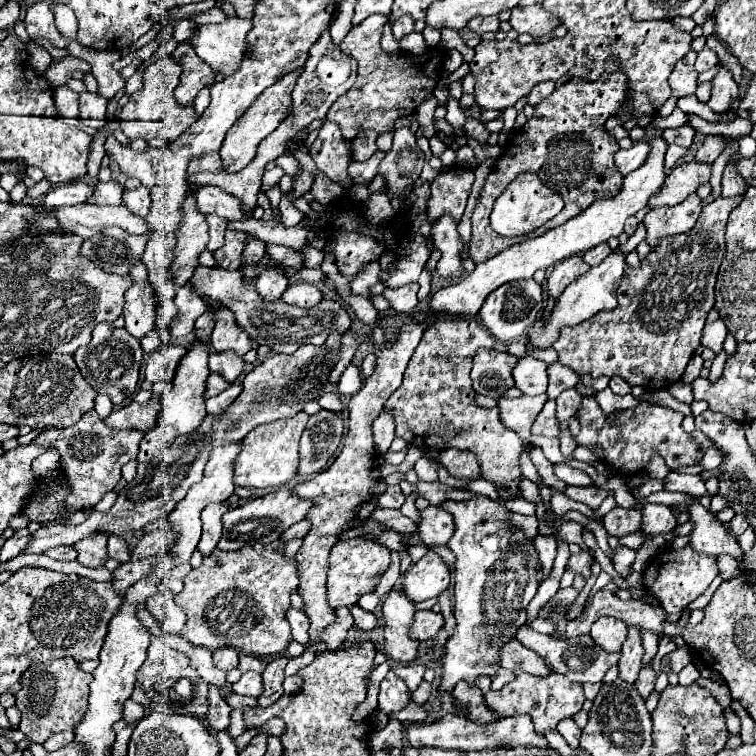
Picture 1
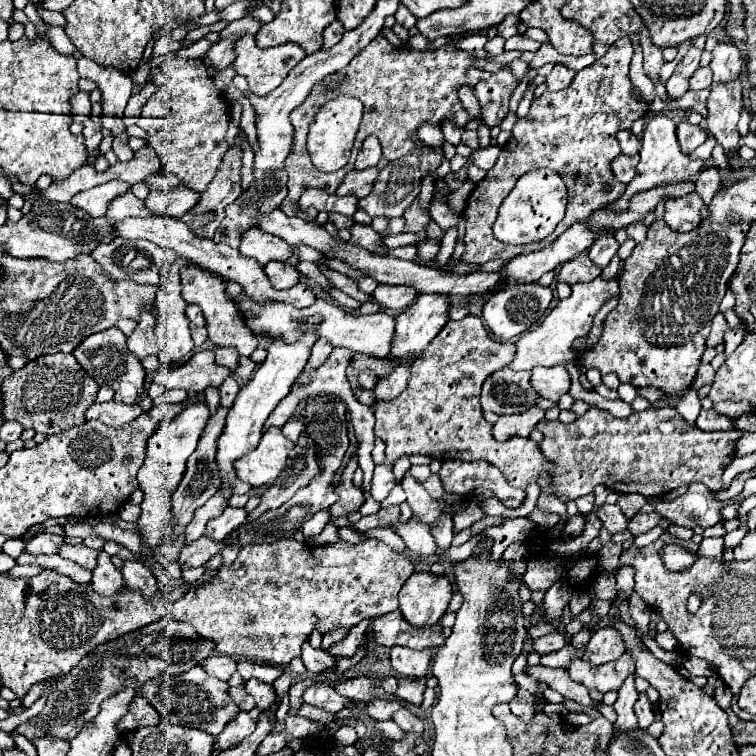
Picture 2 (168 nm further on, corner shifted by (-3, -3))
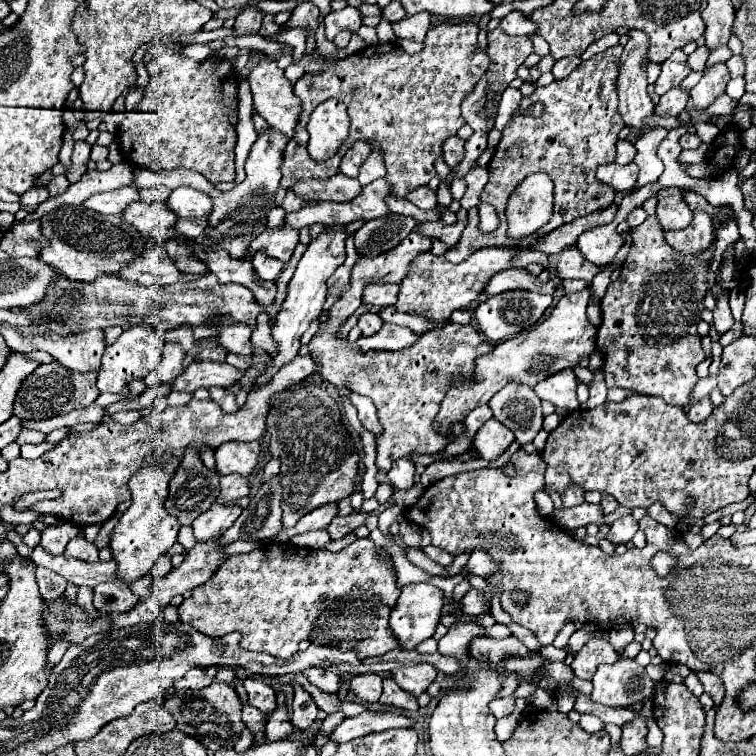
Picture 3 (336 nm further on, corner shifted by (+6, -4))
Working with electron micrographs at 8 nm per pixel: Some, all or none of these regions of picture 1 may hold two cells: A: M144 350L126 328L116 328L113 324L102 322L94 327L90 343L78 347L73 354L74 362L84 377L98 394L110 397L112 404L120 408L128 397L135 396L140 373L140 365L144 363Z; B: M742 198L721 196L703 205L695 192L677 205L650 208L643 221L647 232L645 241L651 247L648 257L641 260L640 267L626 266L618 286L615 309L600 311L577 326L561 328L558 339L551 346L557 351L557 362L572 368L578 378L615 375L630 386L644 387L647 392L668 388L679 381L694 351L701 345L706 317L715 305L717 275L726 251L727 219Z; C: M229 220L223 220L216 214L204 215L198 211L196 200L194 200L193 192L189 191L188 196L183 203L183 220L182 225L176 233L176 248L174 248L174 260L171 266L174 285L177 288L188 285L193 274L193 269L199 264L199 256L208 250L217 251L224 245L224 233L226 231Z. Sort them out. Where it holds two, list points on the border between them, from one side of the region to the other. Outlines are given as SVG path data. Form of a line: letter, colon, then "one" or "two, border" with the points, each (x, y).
A: one
B: two, border (703, 205), (695, 223), (686, 232), (663, 237), (656, 248), (651, 250)
C: two, border (205, 216), (208, 228), (208, 240), (205, 248)

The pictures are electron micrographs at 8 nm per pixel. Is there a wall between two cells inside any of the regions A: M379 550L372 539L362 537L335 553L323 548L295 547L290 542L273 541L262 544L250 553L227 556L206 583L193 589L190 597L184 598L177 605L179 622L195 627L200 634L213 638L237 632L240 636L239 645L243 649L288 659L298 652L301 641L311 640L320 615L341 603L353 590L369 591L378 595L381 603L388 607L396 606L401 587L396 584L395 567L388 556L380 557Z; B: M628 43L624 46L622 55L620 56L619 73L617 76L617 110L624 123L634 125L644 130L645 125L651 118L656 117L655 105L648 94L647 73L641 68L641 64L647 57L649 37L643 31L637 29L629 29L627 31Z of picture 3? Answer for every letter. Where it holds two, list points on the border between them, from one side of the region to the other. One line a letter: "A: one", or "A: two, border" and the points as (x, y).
A: one
B: one

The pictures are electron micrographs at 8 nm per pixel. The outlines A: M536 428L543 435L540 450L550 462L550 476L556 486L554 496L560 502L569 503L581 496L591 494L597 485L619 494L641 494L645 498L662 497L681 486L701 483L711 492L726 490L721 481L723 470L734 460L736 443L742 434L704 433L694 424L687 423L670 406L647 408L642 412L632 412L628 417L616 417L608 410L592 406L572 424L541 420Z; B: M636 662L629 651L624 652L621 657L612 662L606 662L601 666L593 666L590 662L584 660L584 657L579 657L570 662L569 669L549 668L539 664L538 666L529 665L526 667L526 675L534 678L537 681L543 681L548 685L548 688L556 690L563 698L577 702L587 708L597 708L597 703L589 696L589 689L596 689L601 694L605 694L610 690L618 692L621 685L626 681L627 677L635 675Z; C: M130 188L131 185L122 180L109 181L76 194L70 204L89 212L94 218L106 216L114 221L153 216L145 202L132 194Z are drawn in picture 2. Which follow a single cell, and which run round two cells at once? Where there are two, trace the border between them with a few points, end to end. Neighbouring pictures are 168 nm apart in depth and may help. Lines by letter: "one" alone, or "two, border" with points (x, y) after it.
A: one
B: two, border (567, 669), (566, 672), (573, 679), (579, 681), (588, 689)
C: two, border (129, 191), (115, 197), (108, 204), (105, 212), (106, 215)

